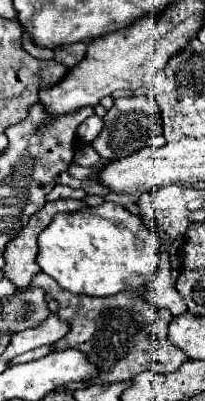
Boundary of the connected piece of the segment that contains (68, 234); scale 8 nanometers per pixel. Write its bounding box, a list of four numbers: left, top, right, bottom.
[37,201,159,297]

